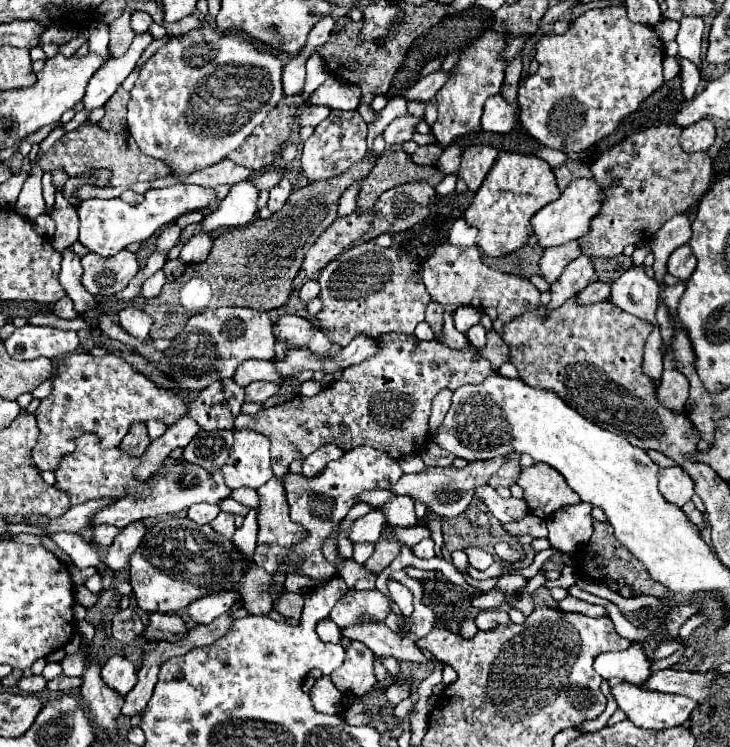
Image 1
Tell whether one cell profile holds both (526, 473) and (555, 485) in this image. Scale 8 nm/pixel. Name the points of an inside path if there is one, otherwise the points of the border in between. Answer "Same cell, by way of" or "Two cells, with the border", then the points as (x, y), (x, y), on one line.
Same cell, by way of (541, 480)

